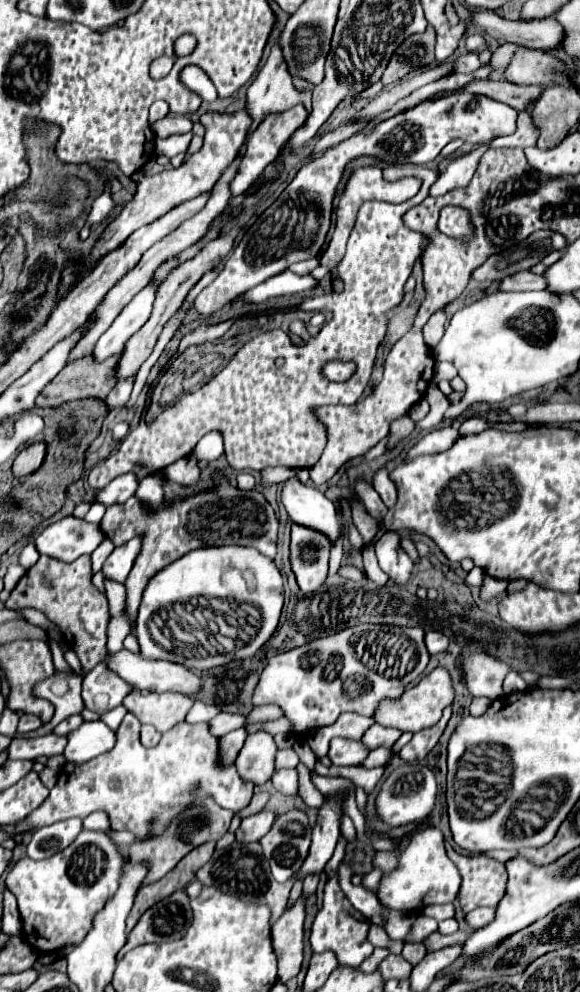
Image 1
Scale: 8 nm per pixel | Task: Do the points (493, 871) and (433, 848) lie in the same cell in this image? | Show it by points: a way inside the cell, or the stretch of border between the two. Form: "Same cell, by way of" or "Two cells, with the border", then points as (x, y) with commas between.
Two cells, with the border (446, 843), (447, 854), (449, 855), (449, 858), (455, 863), (455, 866), (457, 866), (459, 872), (461, 873), (462, 882), (458, 893), (458, 898)

